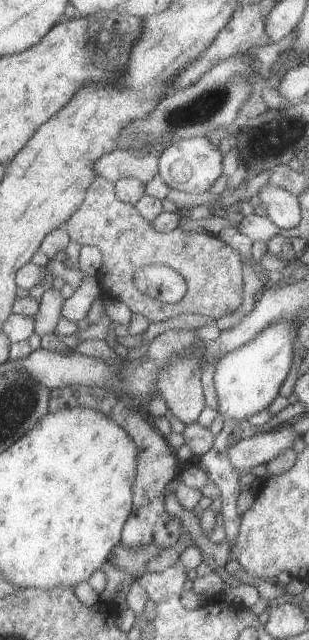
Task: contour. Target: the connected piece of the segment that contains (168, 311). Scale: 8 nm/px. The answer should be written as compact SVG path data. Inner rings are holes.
M99 176L92 183L83 205L64 228L73 242L103 250L104 264L98 278L104 294L123 301L133 313L140 313L149 322L179 321L179 315L183 315L183 320L214 321L244 305L244 261L239 251L210 233L185 231L181 227L168 233L157 231L136 205L128 204L116 194L116 185L104 177ZM151 264L172 267L187 280L188 292L179 305L161 303L135 287L135 270Z

